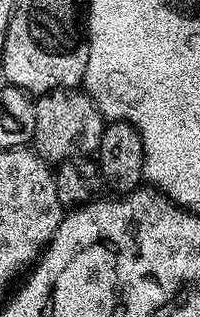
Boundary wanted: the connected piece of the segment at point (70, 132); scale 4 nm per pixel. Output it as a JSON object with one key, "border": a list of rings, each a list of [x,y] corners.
{"border":[[[82,89],[55,90],[51,94],[40,94],[35,98],[37,128],[34,149],[47,159],[58,164],[65,158],[82,158],[96,153],[101,144],[105,119],[91,95]]]}

